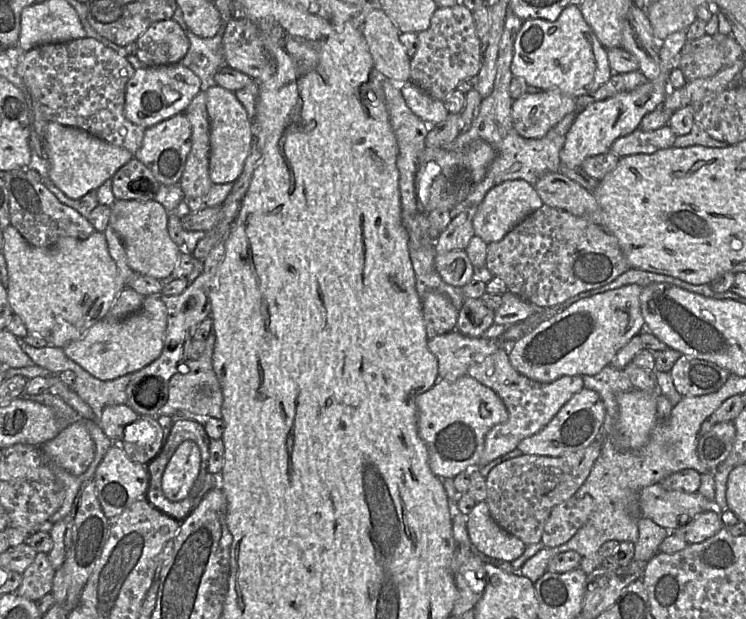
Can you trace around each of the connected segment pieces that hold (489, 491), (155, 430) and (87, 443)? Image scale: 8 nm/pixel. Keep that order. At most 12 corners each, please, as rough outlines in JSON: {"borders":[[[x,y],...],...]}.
{"borders":[[[601,443],[506,460],[486,478],[493,520],[526,546],[541,542]],[[156,418],[125,426],[119,444],[132,461],[147,465],[162,449]],[[81,418],[40,448],[75,476],[87,470],[94,441]]]}

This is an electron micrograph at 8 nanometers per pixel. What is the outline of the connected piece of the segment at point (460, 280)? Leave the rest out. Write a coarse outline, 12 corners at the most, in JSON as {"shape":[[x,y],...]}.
{"shape":[[465,250],[437,254],[442,280],[465,286],[474,267]]}

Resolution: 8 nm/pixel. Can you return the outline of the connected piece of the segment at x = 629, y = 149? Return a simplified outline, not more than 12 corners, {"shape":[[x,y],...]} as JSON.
{"shape":[[668,124],[637,129],[618,138],[609,151],[620,158],[672,147]]}

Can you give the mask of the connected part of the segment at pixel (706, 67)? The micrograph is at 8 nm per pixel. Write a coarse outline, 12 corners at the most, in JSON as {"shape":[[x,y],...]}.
{"shape":[[705,34],[685,43],[679,70],[685,82],[725,67],[719,39]]}

